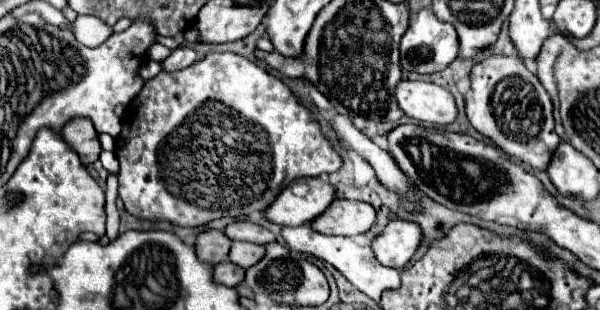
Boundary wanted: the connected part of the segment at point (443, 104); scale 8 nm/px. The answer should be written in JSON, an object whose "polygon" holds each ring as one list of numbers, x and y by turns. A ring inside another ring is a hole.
{"polygon":[[401,80,395,88,395,98,405,116,419,122,451,124,457,116,457,106,449,90,423,80]]}

